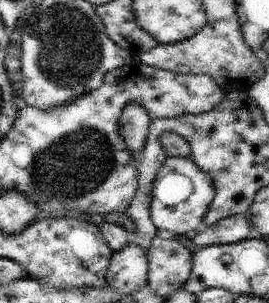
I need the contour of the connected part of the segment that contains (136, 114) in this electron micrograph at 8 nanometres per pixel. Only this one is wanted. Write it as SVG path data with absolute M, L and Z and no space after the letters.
M129 103L120 117L120 134L127 145L127 149L133 153L133 157L139 159L139 153L145 147L149 123L152 118L146 109L139 103Z

